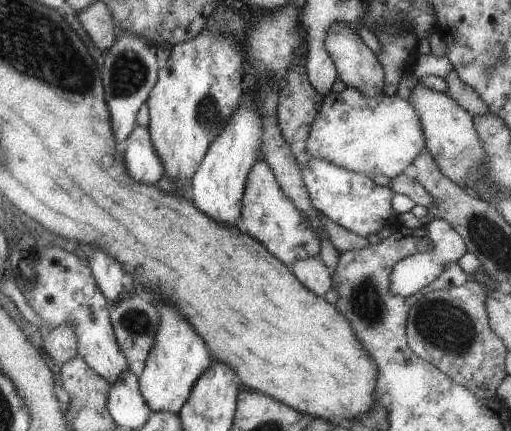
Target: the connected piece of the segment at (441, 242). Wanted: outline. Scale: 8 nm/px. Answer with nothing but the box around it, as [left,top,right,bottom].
[388,218,467,297]

